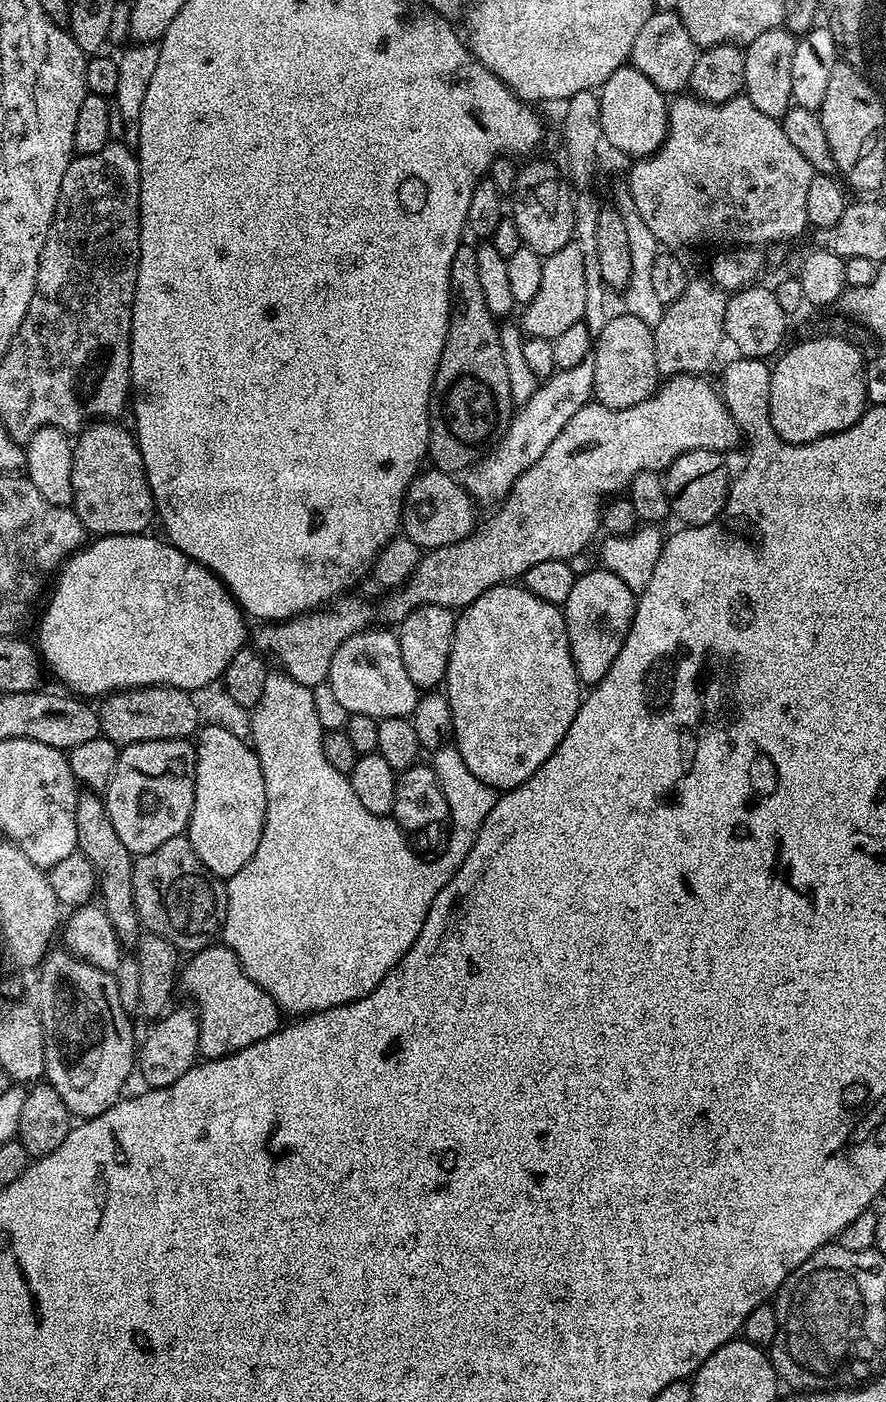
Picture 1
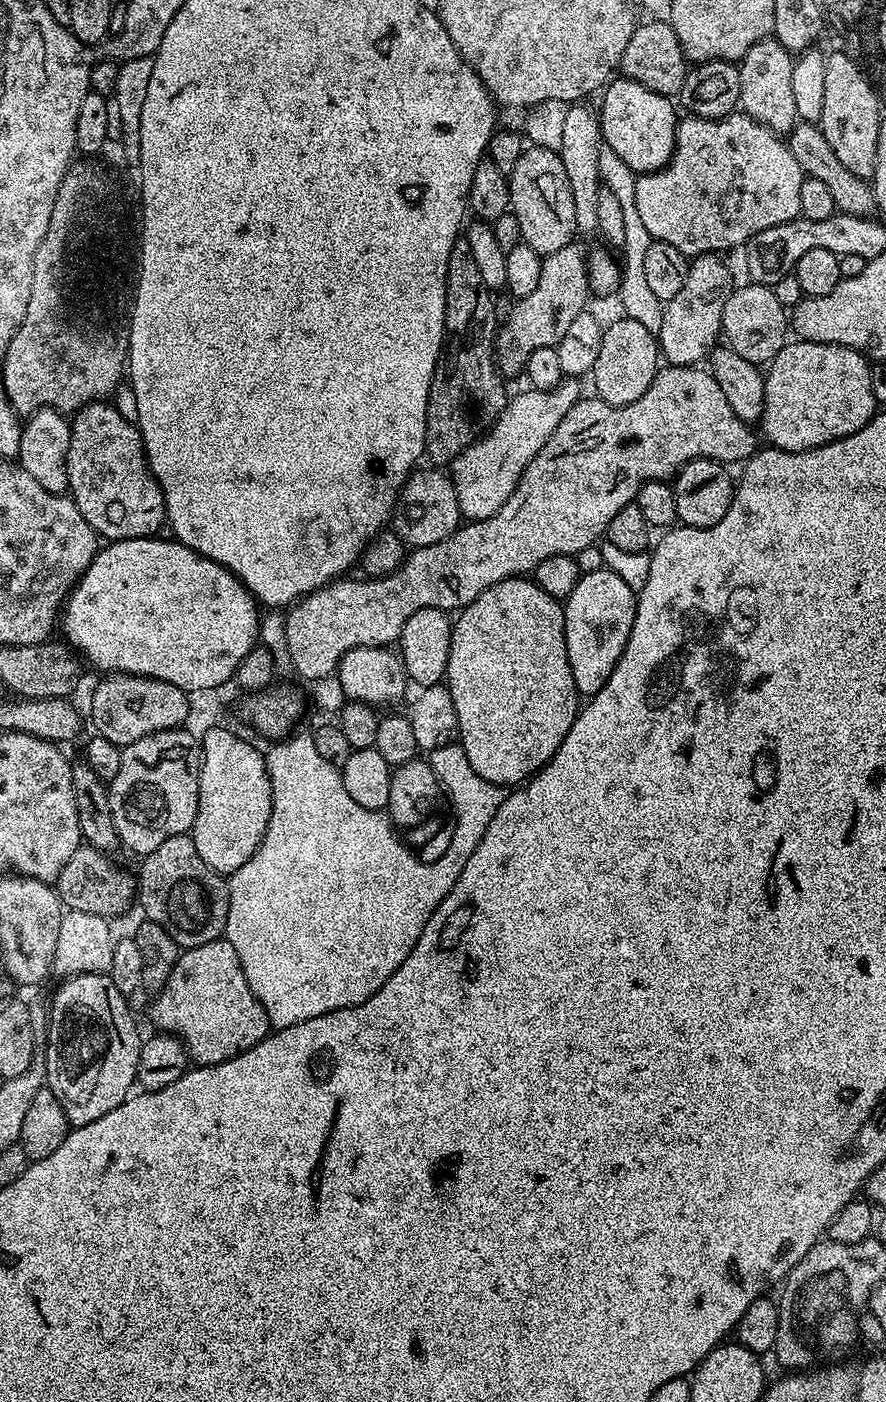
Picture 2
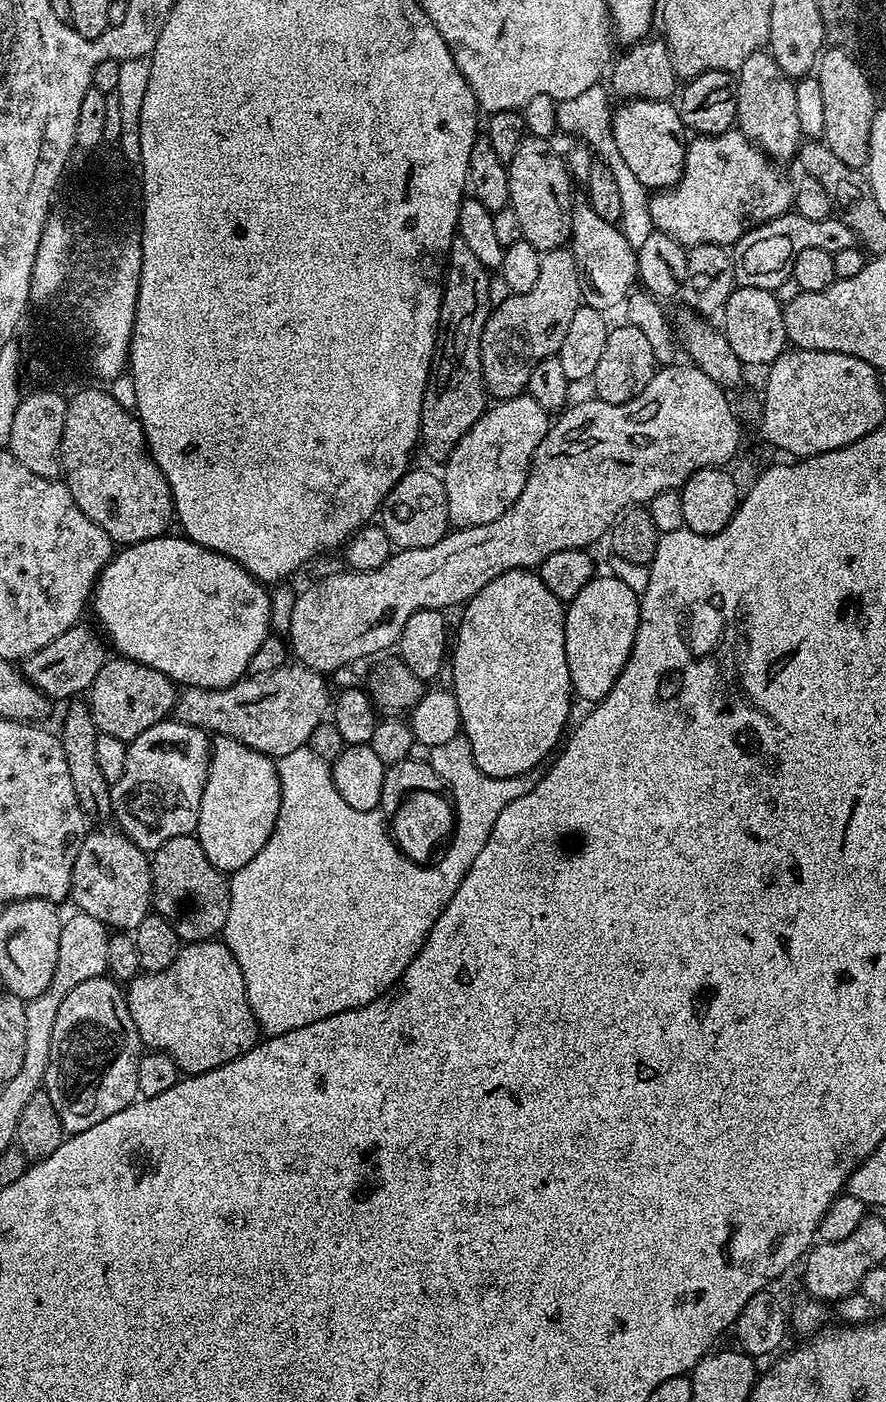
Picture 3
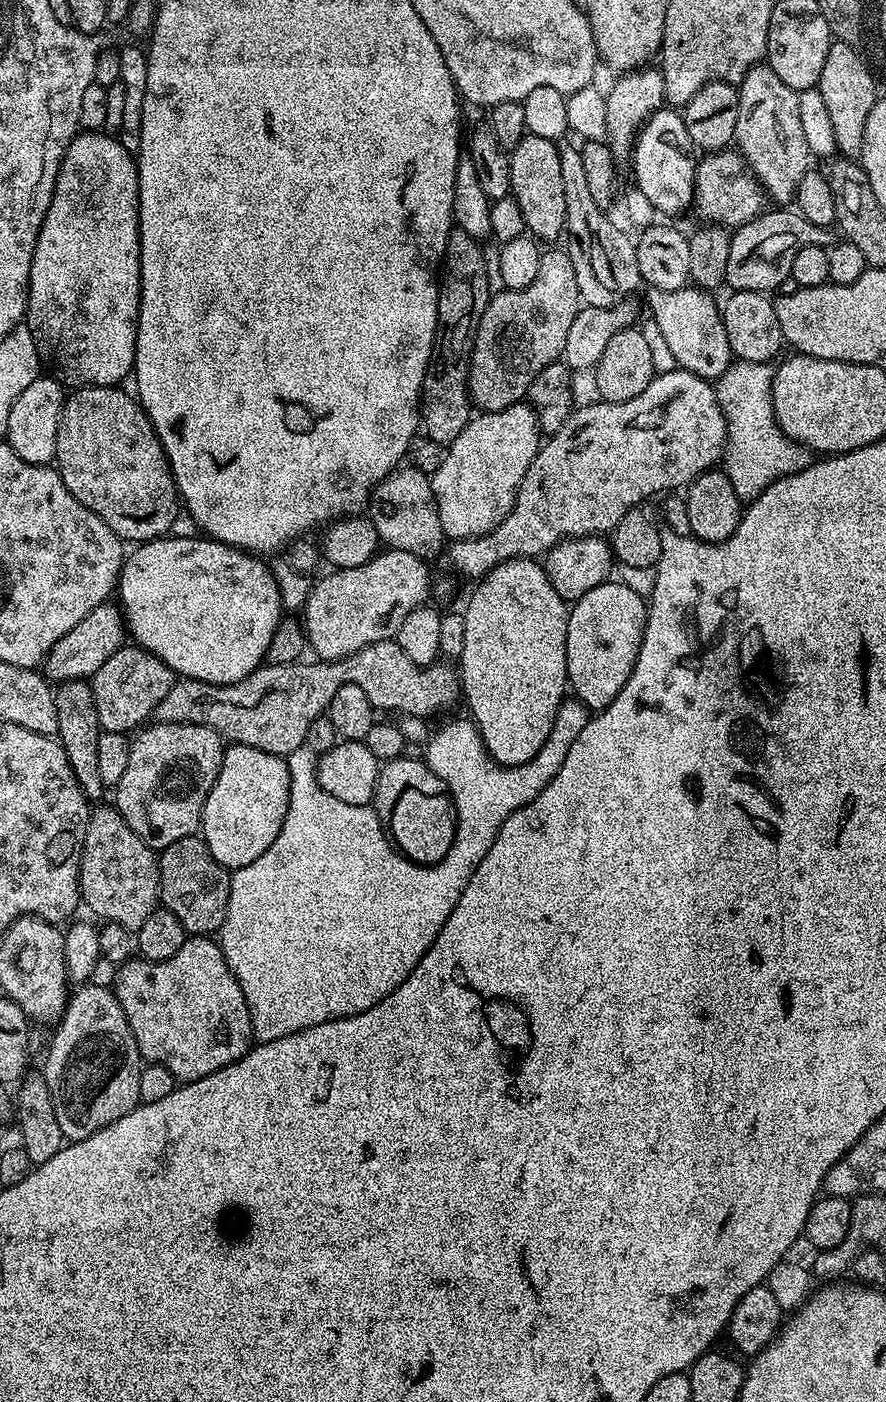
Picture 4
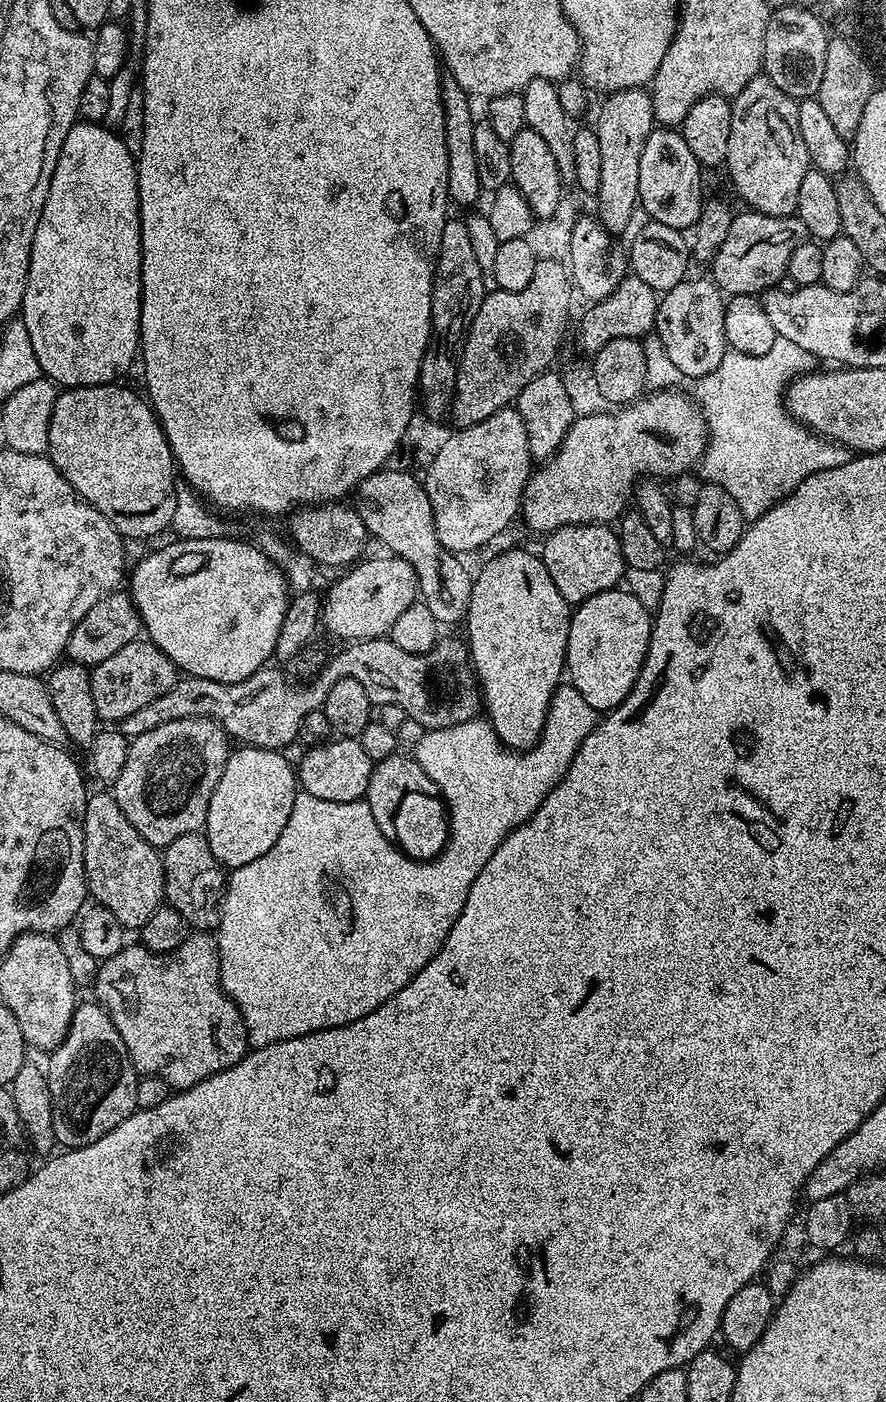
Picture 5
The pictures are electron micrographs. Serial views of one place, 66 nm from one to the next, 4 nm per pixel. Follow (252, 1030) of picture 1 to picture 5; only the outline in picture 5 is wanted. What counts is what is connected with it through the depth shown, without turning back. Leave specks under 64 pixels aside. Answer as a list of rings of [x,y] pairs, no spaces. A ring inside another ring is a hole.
[[[189,934],[186,942],[182,942],[182,946],[178,946],[169,952],[152,952],[139,942],[133,942],[133,944],[132,942],[128,942],[125,943],[122,950],[118,950],[118,954],[114,954],[114,958],[103,961],[97,968],[100,969],[96,972],[95,999],[110,1014],[110,1018],[114,1022],[118,1034],[122,1034],[122,1042],[126,1042],[128,1056],[131,1058],[132,1064],[140,1076],[157,1076],[158,1078],[162,1078],[174,1090],[193,1088],[198,1082],[202,1082],[222,1070],[234,1066],[249,1052],[248,1031],[244,1025],[242,1014],[238,1010],[238,1006],[230,999],[228,993],[220,985],[220,951],[216,948],[215,939],[211,935]]]

